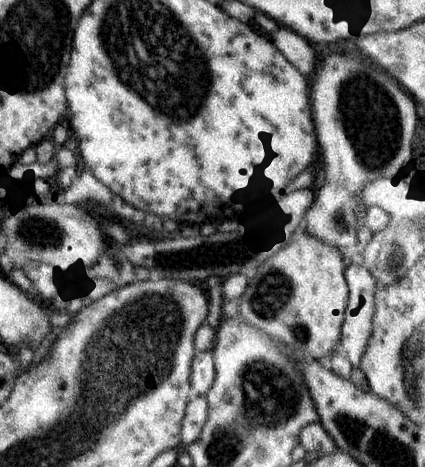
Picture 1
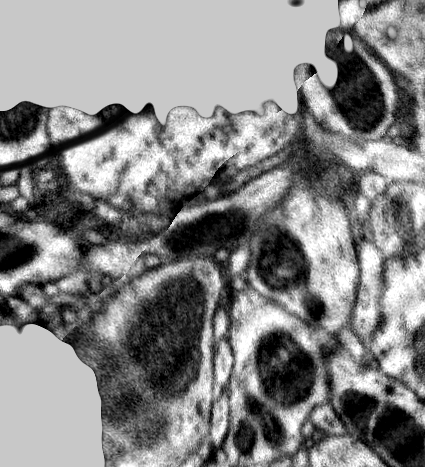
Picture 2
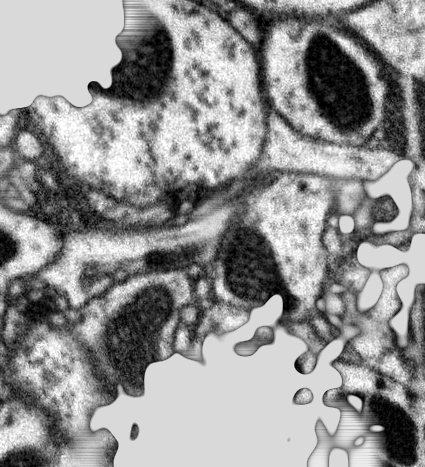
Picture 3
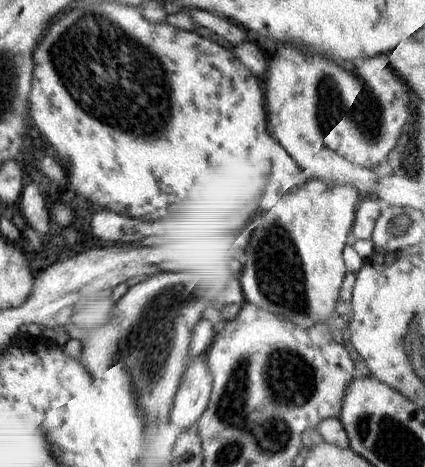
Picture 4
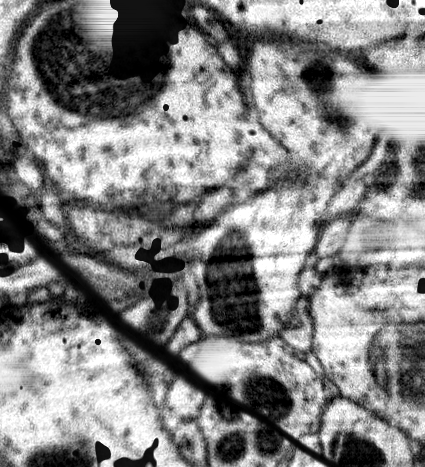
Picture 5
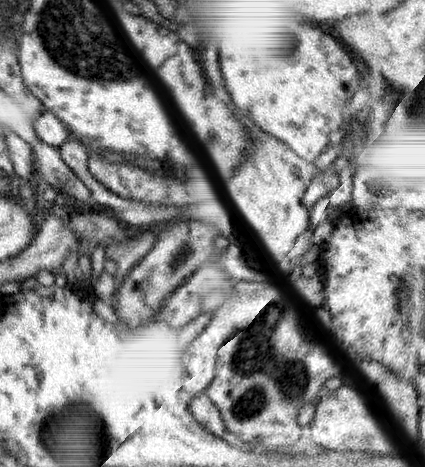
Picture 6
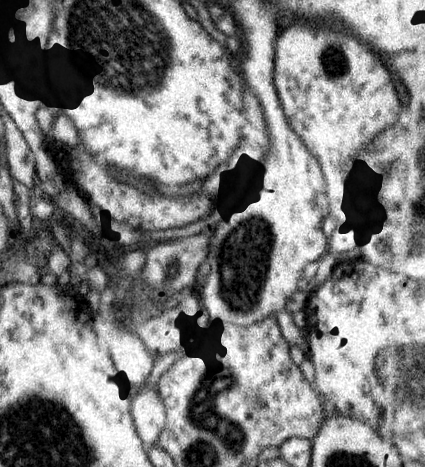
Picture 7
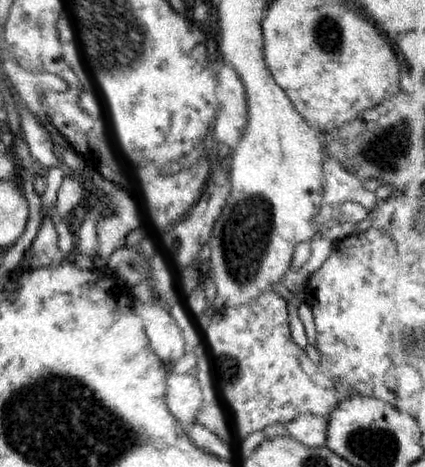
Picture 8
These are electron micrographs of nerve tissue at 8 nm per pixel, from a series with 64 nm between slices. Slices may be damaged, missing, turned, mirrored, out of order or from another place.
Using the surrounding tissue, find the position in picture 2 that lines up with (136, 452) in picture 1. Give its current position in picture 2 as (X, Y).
(182, 454)

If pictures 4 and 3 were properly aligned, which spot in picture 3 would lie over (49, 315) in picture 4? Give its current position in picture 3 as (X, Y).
(60, 276)

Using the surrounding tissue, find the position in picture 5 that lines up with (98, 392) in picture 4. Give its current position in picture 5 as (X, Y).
(84, 392)

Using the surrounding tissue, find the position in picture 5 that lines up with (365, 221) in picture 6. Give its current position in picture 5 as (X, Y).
(353, 273)

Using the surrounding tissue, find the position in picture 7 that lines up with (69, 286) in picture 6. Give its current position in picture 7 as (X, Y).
(55, 294)

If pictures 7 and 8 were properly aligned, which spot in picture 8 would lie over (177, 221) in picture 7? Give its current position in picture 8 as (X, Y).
(168, 212)

